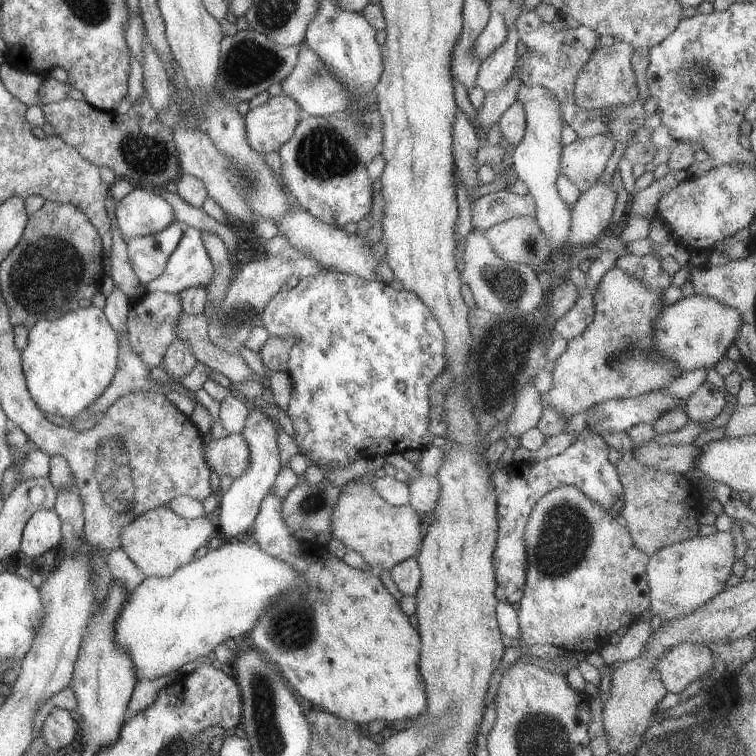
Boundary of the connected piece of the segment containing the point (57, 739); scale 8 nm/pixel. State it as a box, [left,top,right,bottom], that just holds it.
[41,707,80,750]

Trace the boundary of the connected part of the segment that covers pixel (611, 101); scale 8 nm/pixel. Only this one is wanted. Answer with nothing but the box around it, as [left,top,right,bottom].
[574,41,639,108]

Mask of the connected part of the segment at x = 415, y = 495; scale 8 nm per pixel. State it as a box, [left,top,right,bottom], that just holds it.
[408,473,441,515]

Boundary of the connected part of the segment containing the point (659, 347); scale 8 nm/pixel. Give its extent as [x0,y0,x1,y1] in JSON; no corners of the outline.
[653,295,742,374]

